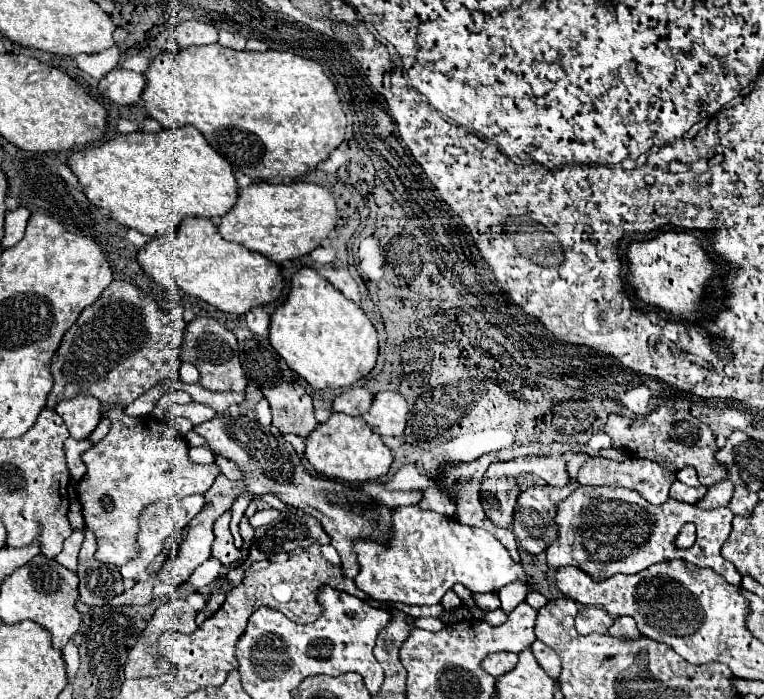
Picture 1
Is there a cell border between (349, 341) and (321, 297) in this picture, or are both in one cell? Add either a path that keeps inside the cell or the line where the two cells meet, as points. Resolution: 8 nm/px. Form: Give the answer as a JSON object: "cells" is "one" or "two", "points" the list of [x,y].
{"cells":"one","points":[[330,320]]}

